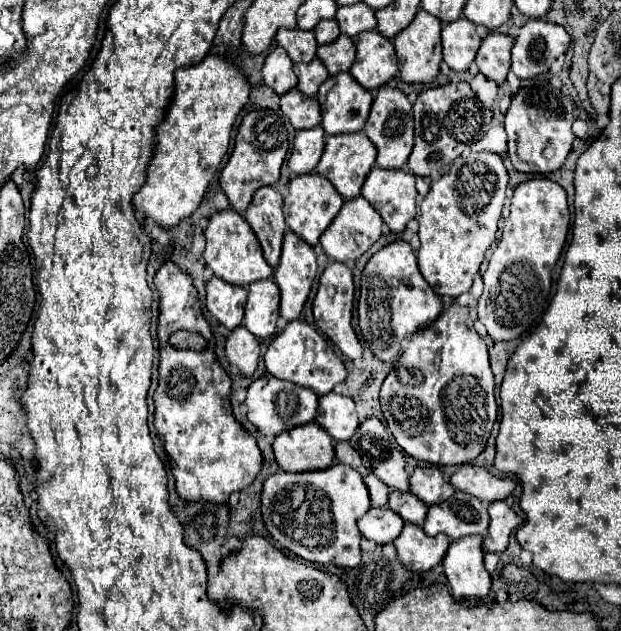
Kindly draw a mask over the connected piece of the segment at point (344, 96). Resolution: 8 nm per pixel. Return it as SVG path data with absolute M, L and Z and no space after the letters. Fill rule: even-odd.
M341 72L321 84L317 100L323 108L323 130L327 134L347 134L363 130L373 96L349 72Z

